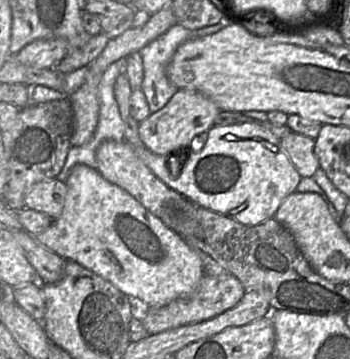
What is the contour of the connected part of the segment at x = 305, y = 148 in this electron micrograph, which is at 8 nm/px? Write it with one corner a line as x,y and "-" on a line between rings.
294,131
280,139
281,146
301,177
312,177
320,167
315,154
314,140

